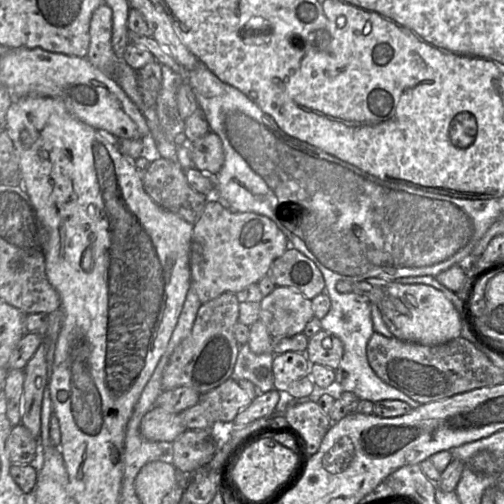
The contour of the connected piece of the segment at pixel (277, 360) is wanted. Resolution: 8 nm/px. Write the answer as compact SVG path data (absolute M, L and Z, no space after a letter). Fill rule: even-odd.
M306 351L274 355L272 369L274 389L283 396L285 405L312 398L317 388L311 378L311 366Z

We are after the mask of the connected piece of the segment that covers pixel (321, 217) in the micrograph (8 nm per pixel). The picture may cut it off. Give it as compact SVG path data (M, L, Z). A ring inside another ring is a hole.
M199 63L193 70L188 71L187 83L192 88L198 107L202 109L209 128L217 134L222 142L224 150L224 163L216 176L214 177L214 194L229 209L236 212L253 212L270 218L277 227L287 237L288 244L303 253L312 260L323 275L325 281L325 291L330 298L331 306L324 318L320 320L322 330L332 333L338 337L344 347L342 360L335 370L335 392L343 391L354 393L360 400L368 400L373 403L382 400L399 400L407 403L412 409L420 406L420 403L412 400L410 397L383 382L372 370L367 359L367 344L374 333L373 322L371 318L370 301L367 297L358 295L354 292L339 293L336 284L339 281L360 282L368 278L377 278L385 281L395 281L397 278L410 276L433 276L448 269L454 264L458 264L465 257L471 254L475 245L484 236L489 227L502 215L498 199L459 199L442 194L423 192L401 184L390 183L381 180L359 168L330 155L319 148L311 146L305 142L299 141L284 133L275 121L264 113L250 98L239 91L237 88L222 82L212 73L203 63Z

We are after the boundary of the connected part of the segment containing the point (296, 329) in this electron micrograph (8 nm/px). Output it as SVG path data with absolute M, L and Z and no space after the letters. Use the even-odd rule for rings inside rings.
M276 286L259 304L259 319L272 338L303 333L306 324L314 317L312 301L288 287Z

